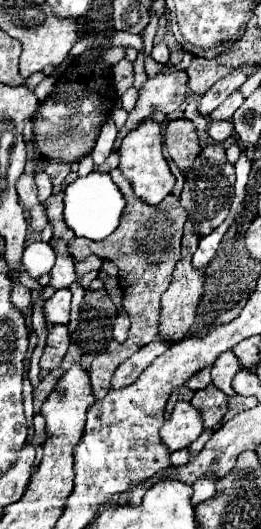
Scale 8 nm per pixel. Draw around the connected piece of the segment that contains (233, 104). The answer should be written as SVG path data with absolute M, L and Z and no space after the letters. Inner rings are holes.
M241 92L231 94L231 98L227 98L215 112L211 112L209 120L213 120L213 122L217 122L217 120L229 120L229 118L233 116L233 112L239 108L239 104L241 104L243 100L245 100L245 98L241 96Z

